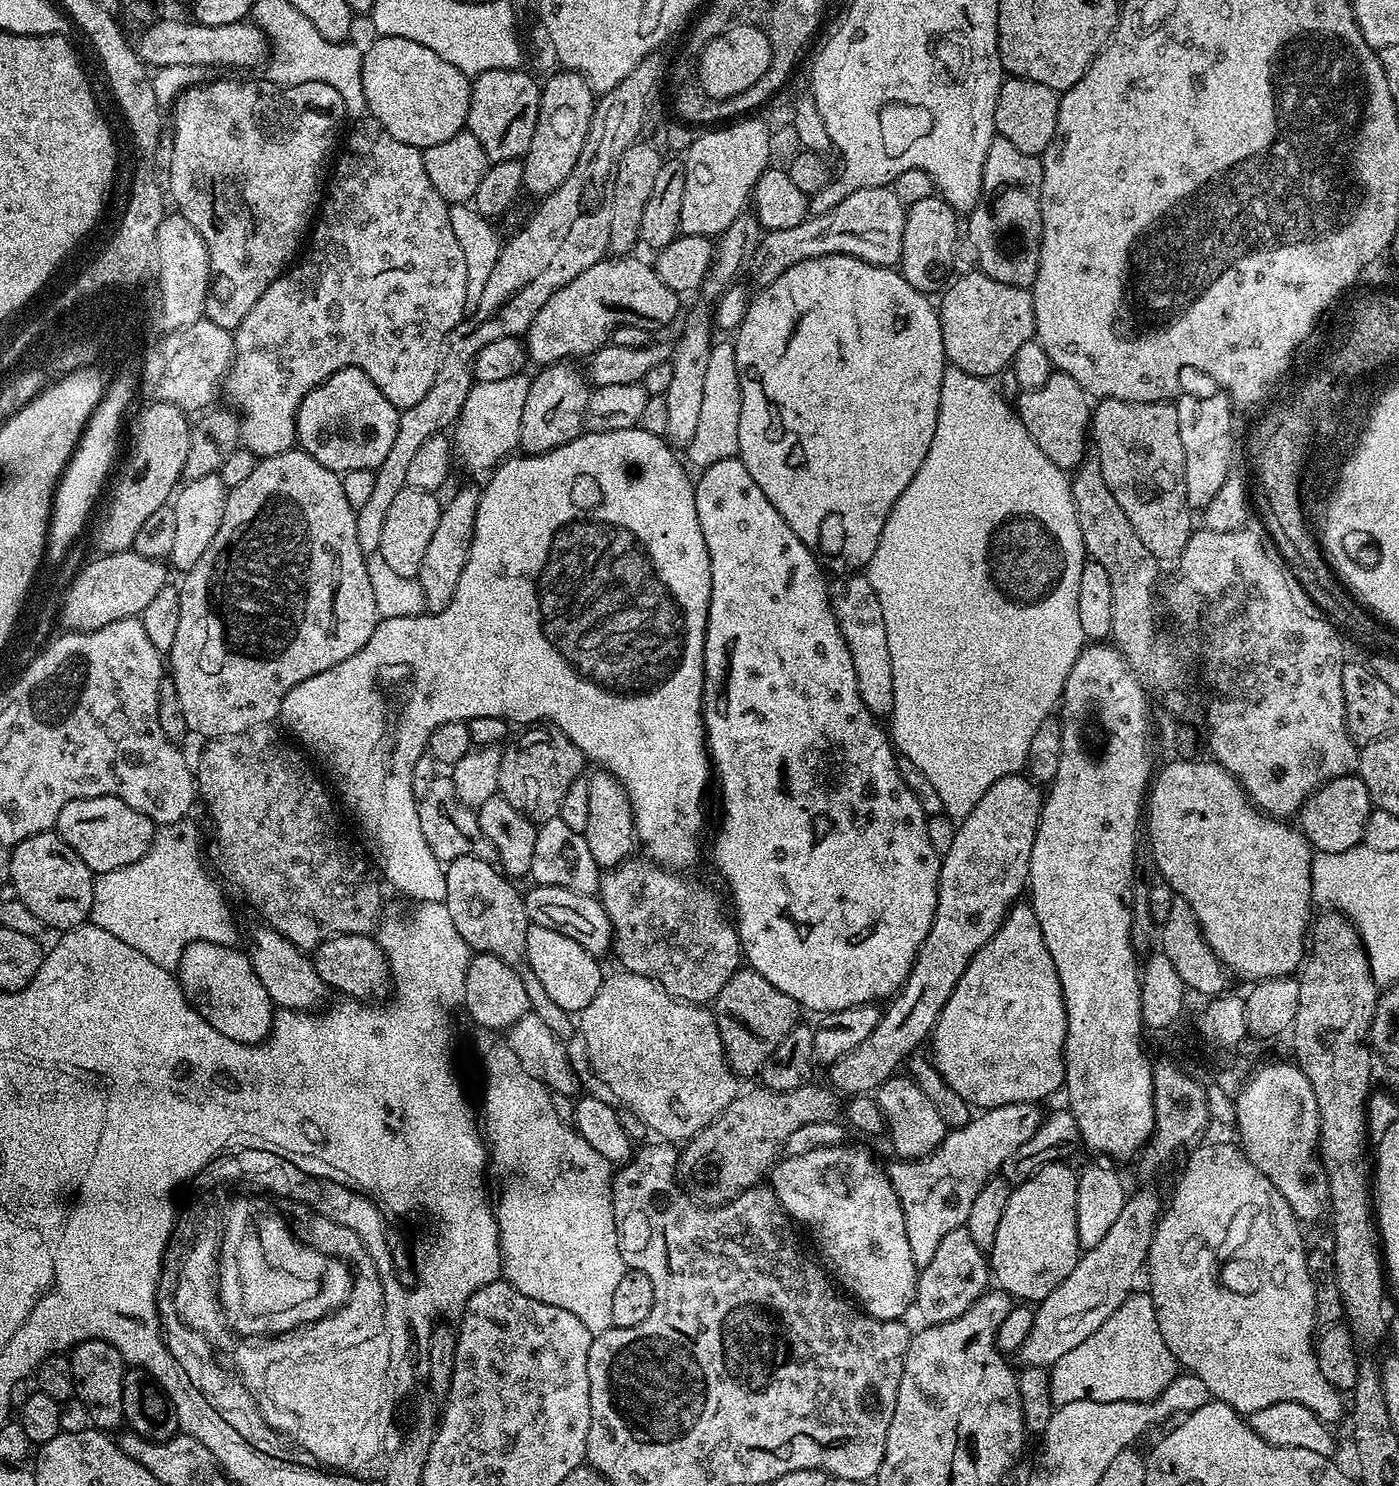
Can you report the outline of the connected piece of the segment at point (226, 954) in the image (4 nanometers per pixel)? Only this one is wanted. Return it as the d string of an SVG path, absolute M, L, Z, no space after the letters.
M201 940L186 946L178 969L180 987L196 1013L210 1022L218 1034L226 1034L226 1038L234 1042L262 1044L269 1039L272 1030L274 1005L270 994L266 994L266 986L258 982L247 951L238 949Z

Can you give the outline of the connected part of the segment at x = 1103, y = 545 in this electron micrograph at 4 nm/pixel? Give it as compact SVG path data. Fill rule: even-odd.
M1085 458L1079 468L1075 469L1071 481L1084 549L1095 563L1105 567L1110 577L1110 638L1113 647L1119 649L1130 664L1139 666L1146 663L1151 654L1153 657L1158 642L1152 590L1160 568L1159 561L1143 545L1142 538L1135 533L1134 526L1130 525L1130 520L1110 493L1100 474L1099 460Z

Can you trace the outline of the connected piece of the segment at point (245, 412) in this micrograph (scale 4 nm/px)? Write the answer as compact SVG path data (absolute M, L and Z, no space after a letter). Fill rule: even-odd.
M360 118L353 124L356 125L349 132L347 129L342 147L335 157L326 184L326 195L315 217L306 251L298 262L293 263L274 282L270 282L270 286L266 286L266 294L254 302L250 314L246 314L246 318L242 318L240 325L234 329L232 364L224 373L222 396L233 404L229 405L239 415L241 445L250 449L257 458L293 451L297 443L296 415L298 406L302 406L302 398L306 398L310 390L343 368L360 368L364 371L397 410L422 402L422 398L426 398L426 390L430 390L430 385L434 383L434 374L438 374L440 356L444 353L444 343L450 330L454 330L454 326L458 326L458 322L466 315L466 258L462 258L462 246L458 246L458 238L454 238L454 226L450 226L450 205L442 198L442 194L438 194L438 190L434 190L434 182L430 182L426 174L423 151L406 142L398 142L398 138L394 138L394 134L387 132L377 120Z

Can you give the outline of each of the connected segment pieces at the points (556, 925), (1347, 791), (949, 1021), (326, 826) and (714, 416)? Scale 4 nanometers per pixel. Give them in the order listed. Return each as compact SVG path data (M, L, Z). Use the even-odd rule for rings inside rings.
M536 884L529 892L523 893L523 898L531 923L546 926L546 930L558 930L558 934L566 934L566 938L574 938L574 942L591 956L604 958L607 952L609 955L613 951L612 923L596 896L574 894L574 890L562 890L562 886Z
M1359 774L1339 776L1321 784L1298 813L1298 827L1316 852L1342 854L1342 850L1361 847L1366 820L1374 805Z
M1017 902L1008 909L1004 925L974 954L960 984L950 994L930 1037L930 1055L942 1078L973 1109L1007 1104L1036 1104L1064 1087L1064 1039L1068 1019L1060 979L1046 950L1031 903Z
M251 728L242 734L209 739L200 757L194 760L198 796L208 807L212 832L216 835L216 849L212 852L215 871L220 871L248 899L249 906L264 919L261 921L266 922L267 927L294 942L294 946L301 950L314 950L329 936L375 933L382 920L381 881L374 875L369 861L364 861L348 845L340 829L340 820L336 817L333 793L326 787L317 769L295 743L287 744L280 737L281 729L277 728Z
M713 343L710 356L710 367L706 370L706 387L702 394L702 411L698 418L698 427L694 430L694 438L688 443L686 455L689 465L697 464L697 469L703 470L719 460L731 460L740 451L738 446L738 418L742 414L742 390L738 378L738 366L736 365L735 343Z

